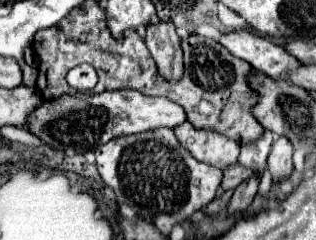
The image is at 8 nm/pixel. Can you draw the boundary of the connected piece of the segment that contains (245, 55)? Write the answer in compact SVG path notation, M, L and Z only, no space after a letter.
M238 30L222 34L218 40L230 54L246 60L254 70L268 74L270 78L284 78L288 70L300 66L300 62L286 54L286 50L268 38L262 38L250 30Z

